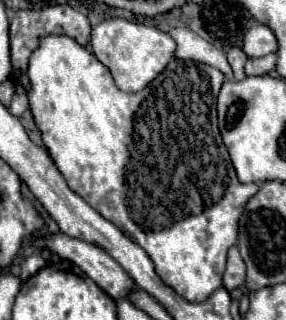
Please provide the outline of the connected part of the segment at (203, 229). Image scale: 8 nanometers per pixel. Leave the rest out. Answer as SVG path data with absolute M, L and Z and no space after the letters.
M50 35L50 37L44 37L40 41L40 47L32 53L30 65L28 65L28 79L30 79L28 101L30 101L30 111L34 115L34 123L40 129L42 141L44 141L50 157L54 159L58 171L66 179L68 187L76 195L80 195L92 209L96 209L104 219L112 221L122 233L126 233L132 241L136 241L154 261L154 267L156 267L156 273L160 275L160 279L164 283L168 283L170 287L174 287L178 295L182 295L188 301L200 303L200 301L208 299L216 289L220 289L222 287L222 273L226 269L228 249L238 243L238 219L240 219L246 203L250 201L250 197L254 197L260 189L260 185L256 185L256 183L240 183L238 181L236 171L234 171L232 161L230 161L230 155L228 155L228 151L222 143L220 131L218 131L216 97L218 97L220 87L222 87L224 75L218 69L204 65L204 63L172 59L168 63L168 67L146 89L142 89L138 93L124 93L116 87L110 69L104 67L86 47L80 47L74 39L64 37L64 35Z

